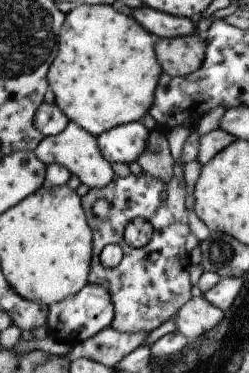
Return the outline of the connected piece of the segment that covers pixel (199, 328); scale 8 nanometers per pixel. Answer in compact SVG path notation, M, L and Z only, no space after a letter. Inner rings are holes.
M203 296L190 297L175 314L175 332L181 332L189 342L213 329L222 319L224 311L209 303Z

